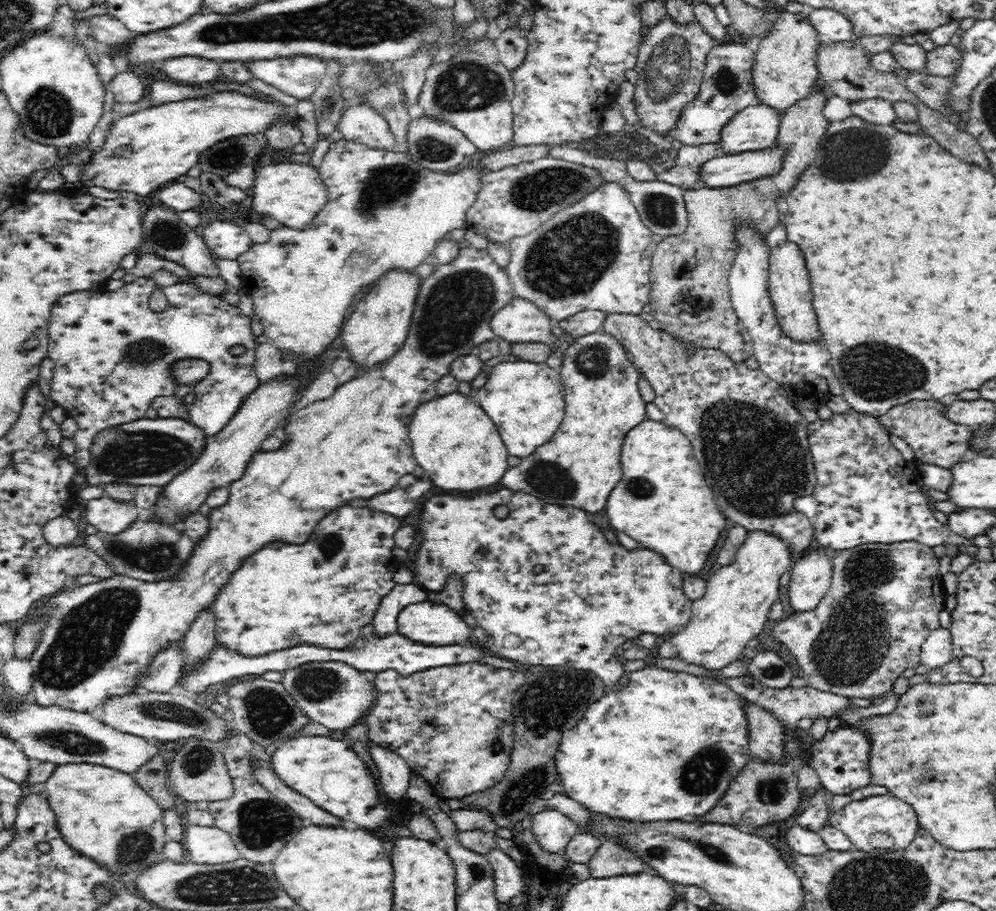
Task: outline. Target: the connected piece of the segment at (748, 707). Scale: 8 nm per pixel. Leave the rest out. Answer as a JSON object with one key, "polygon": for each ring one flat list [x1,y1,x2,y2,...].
{"polygon":[[744,702,744,713,749,723,748,746,751,756,762,759,779,759,785,741,784,725,761,706]]}

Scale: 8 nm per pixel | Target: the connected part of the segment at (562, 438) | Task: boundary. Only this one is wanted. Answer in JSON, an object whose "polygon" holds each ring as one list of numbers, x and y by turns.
{"polygon":[[604,330,576,338,574,342,569,343,563,356,563,364,560,367,566,400,566,418,560,424,560,430,548,444,536,450,536,454,532,456,532,464,521,460,518,466,508,468,508,472,504,473,498,484,516,492,528,492,548,504,572,506,595,513,606,508,610,492,622,478,620,450,628,428,634,428,636,424,647,419,647,402,641,399,638,389,641,372,631,361,629,354,626,354,622,343]]}

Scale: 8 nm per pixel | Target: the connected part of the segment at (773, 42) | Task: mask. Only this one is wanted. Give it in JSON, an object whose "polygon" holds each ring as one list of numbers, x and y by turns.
{"polygon":[[782,11,775,15,772,30,760,38,759,47,754,54,751,69,753,96,760,104,776,110,784,116,786,109,806,97,810,88,819,81,820,73,816,67,816,48,824,40,809,26,804,13]]}

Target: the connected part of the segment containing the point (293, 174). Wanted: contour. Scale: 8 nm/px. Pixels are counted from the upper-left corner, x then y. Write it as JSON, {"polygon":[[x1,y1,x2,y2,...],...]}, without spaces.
{"polygon":[[287,160,261,166,253,184,251,207,260,214,270,214,282,226,303,231,314,220,327,202,327,189,315,167,292,163]]}

